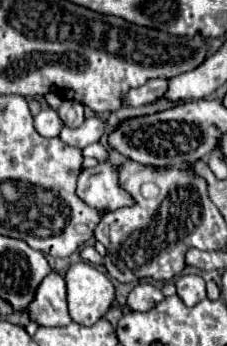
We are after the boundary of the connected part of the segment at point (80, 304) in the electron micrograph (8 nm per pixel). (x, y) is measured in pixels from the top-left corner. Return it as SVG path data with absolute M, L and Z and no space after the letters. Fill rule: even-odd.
M89 263L73 265L67 275L69 315L79 325L93 325L103 319L115 301L115 287L107 275L99 273Z

